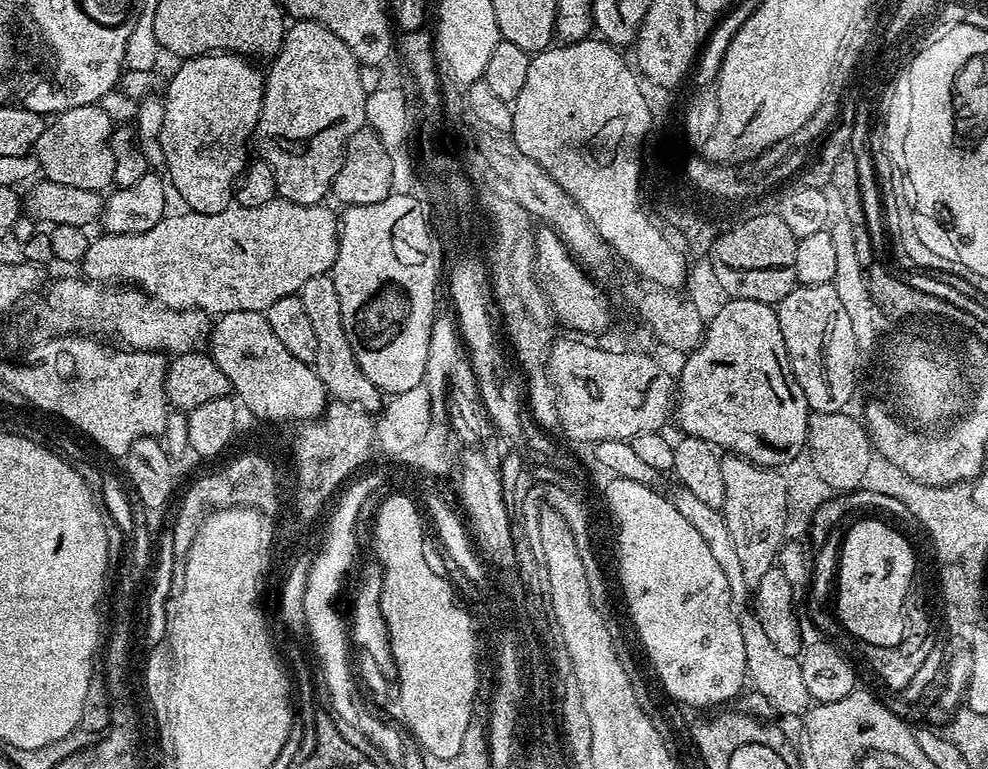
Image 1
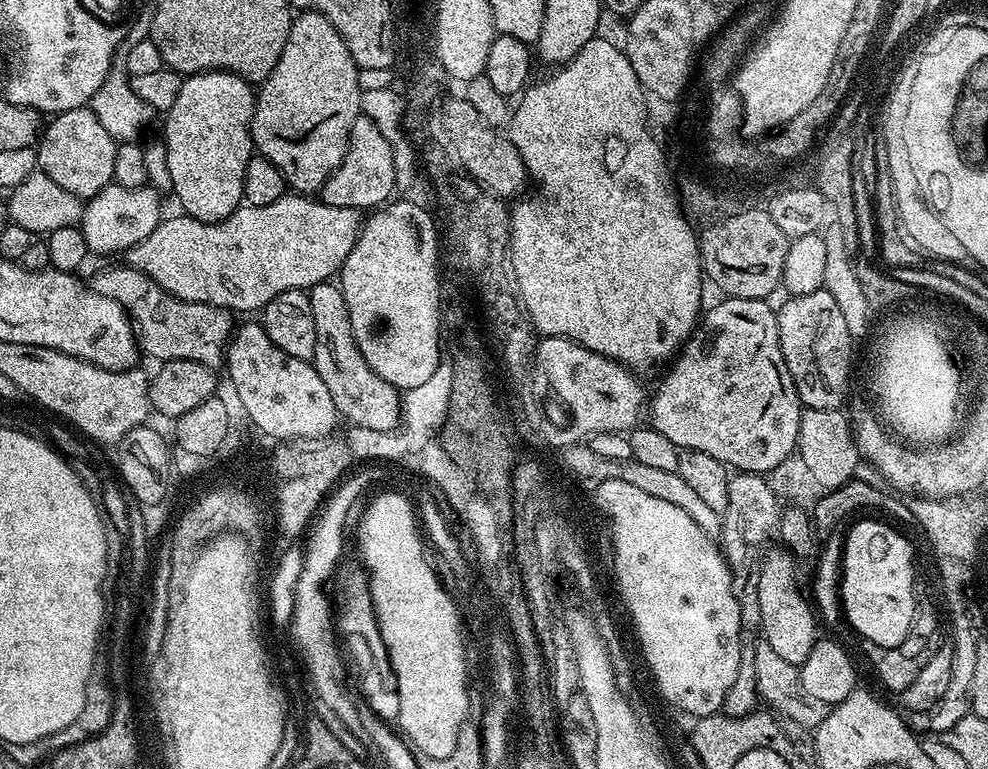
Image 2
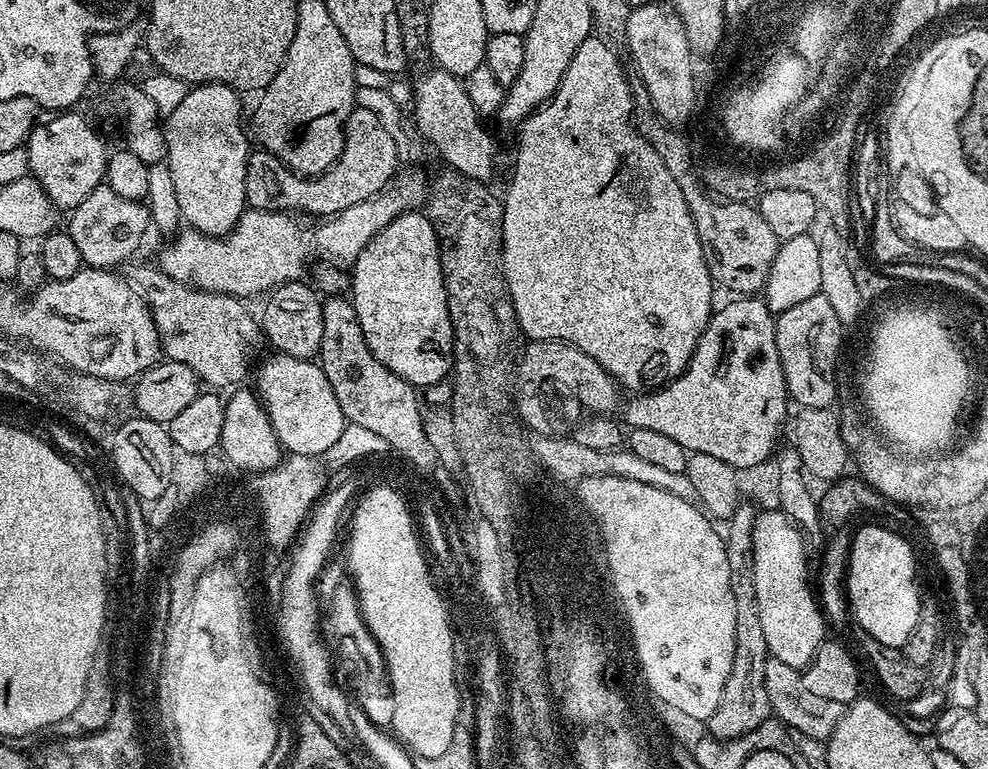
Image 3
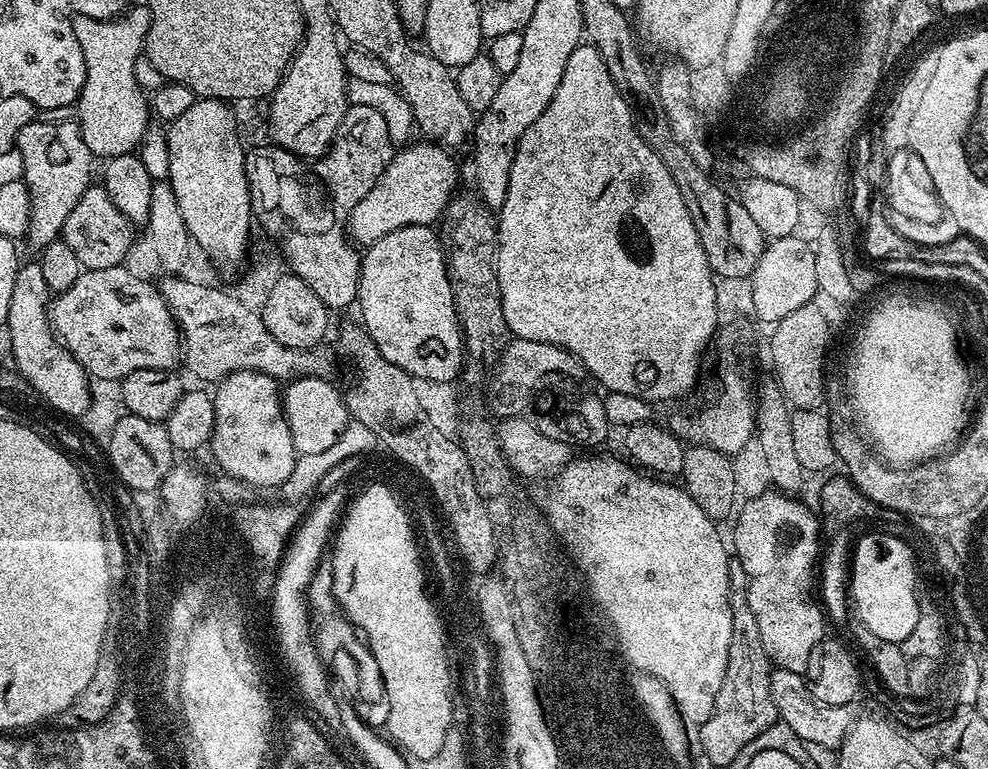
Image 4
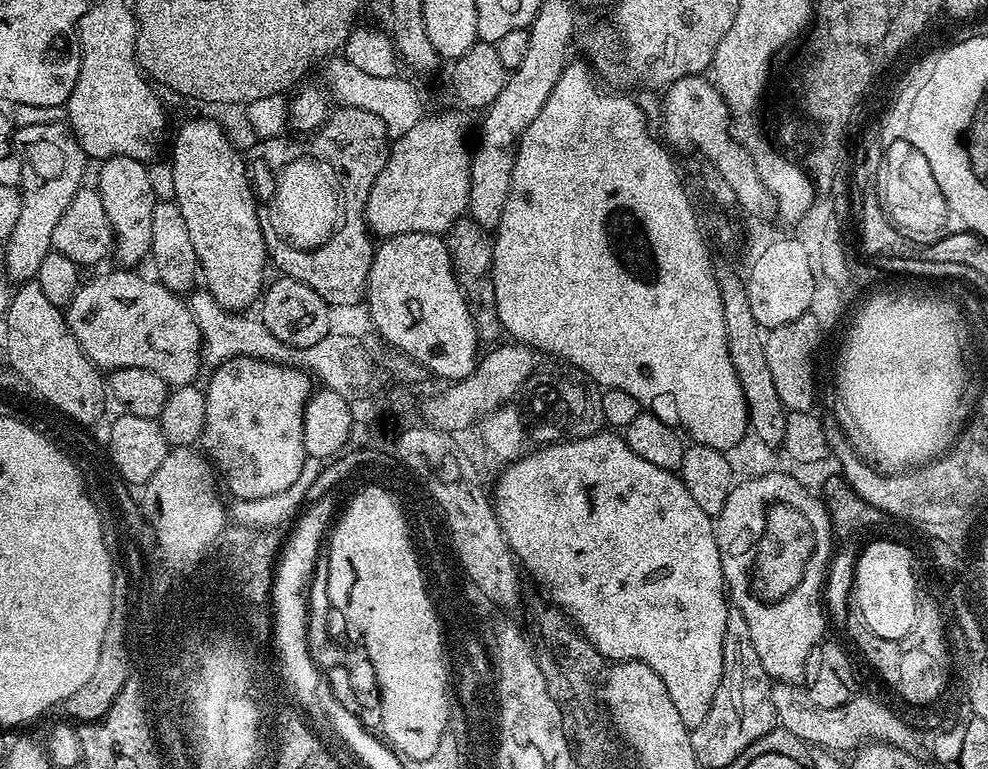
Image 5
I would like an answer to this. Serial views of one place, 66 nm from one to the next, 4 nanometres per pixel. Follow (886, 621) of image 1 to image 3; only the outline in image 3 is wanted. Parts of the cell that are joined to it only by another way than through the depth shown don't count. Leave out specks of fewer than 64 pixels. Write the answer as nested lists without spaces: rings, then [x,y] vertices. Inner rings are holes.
[[[872,522],[855,529],[847,562],[846,595],[851,615],[860,623],[859,631],[878,638],[882,646],[903,649],[918,622],[920,610],[919,591],[912,587],[912,556],[908,556],[908,548],[904,548],[896,536],[876,532]]]

